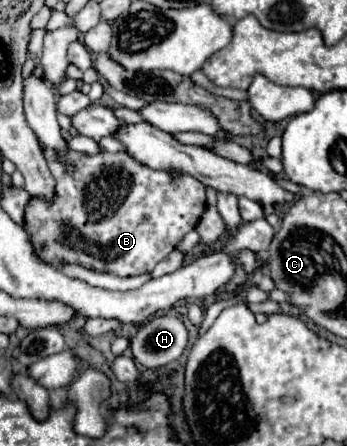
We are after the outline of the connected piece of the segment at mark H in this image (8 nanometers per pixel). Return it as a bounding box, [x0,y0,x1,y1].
[131,315,187,369]

